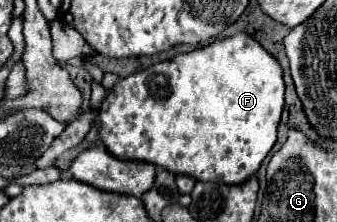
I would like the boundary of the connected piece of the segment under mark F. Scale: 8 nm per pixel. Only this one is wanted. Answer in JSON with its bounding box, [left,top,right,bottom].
[99,32,285,184]

